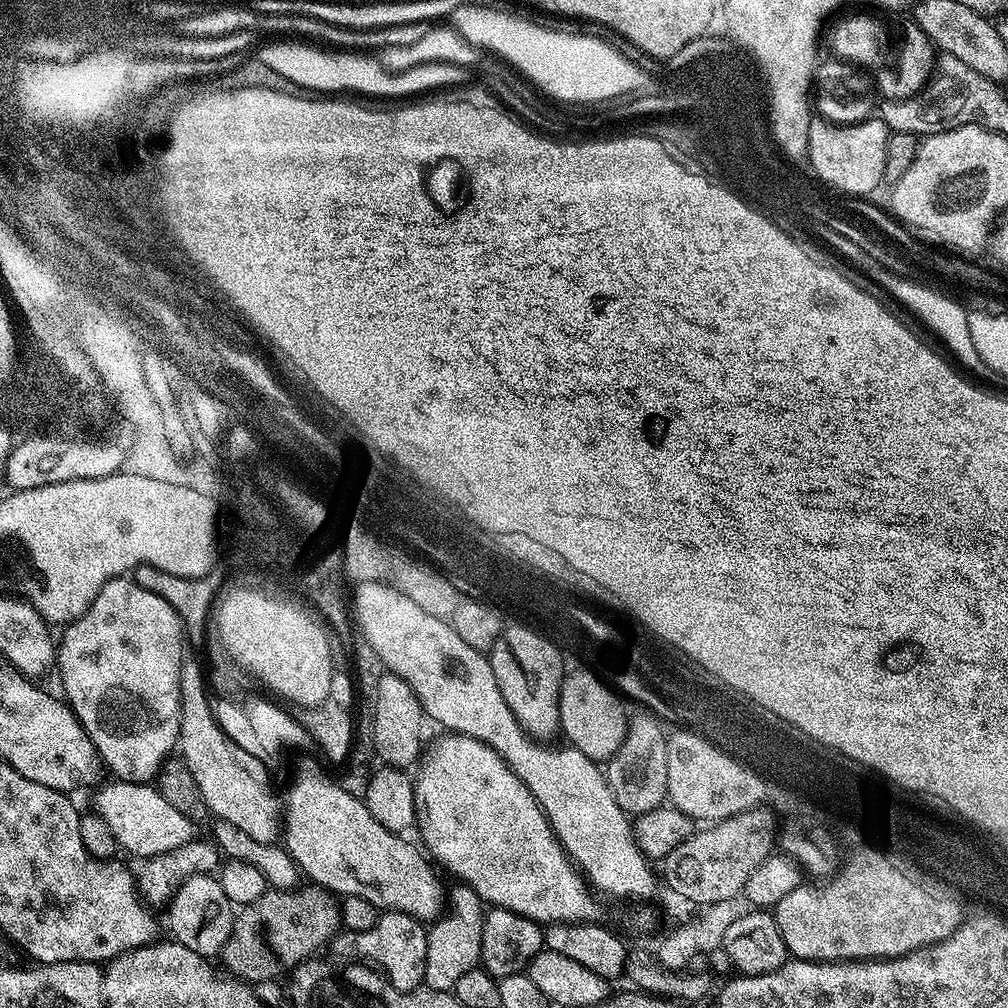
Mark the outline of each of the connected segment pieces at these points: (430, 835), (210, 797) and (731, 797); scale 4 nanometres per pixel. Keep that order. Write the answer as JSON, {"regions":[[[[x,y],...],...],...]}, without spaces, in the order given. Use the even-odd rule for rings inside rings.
{"regions":[[[[448,734],[445,737],[433,746],[428,761],[427,756],[423,761],[420,777],[417,775],[414,780],[418,833],[424,839],[427,855],[468,884],[485,905],[514,910],[541,926],[591,921],[593,893],[552,835],[552,828],[534,794],[504,765],[503,758],[493,748],[469,736]]],[[[185,658],[180,667],[179,755],[190,774],[194,774],[194,782],[198,782],[198,790],[216,820],[231,822],[257,842],[277,843],[282,836],[282,800],[272,789],[269,765],[246,754],[220,729],[212,713],[212,703],[201,661],[199,664]]],[[[676,731],[668,736],[666,746],[666,778],[671,807],[682,810],[682,814],[694,822],[715,822],[765,803],[766,780],[763,777],[696,731]]]]}

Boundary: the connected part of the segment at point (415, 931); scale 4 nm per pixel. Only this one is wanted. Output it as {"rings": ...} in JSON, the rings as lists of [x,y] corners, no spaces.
{"rings":[[[385,911],[383,914],[377,915],[376,924],[370,926],[370,930],[341,931],[331,941],[330,948],[340,955],[337,957],[348,957],[356,962],[367,962],[369,965],[375,966],[398,990],[413,992],[415,988],[424,984],[427,937],[428,928],[410,914]]]}

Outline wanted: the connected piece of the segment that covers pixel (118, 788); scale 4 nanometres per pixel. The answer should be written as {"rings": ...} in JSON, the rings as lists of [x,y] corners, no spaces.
{"rings":[[[113,779],[96,796],[94,812],[106,820],[106,825],[116,835],[116,843],[129,852],[132,858],[166,854],[178,850],[197,839],[197,821],[186,818],[174,810],[166,798],[162,798],[159,787],[147,784],[131,784],[129,780]]]}

